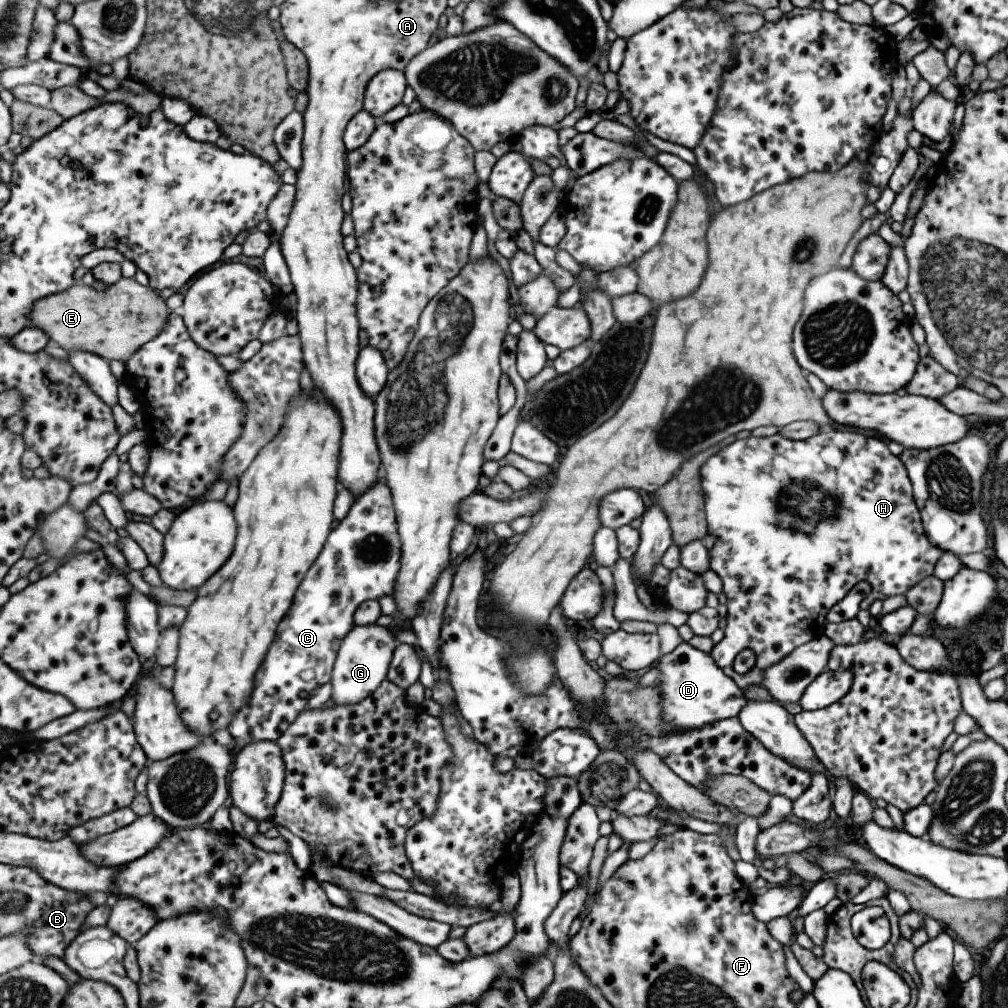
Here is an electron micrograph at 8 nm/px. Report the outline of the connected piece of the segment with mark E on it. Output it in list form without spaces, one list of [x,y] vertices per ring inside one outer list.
[[[123,278],[101,292],[79,281],[65,293],[55,293],[39,301],[35,305],[29,326],[42,328],[47,334],[50,334],[51,340],[60,344],[61,348],[69,353],[74,350],[82,350],[98,354],[108,361],[127,362],[142,346],[157,338],[168,325],[171,313],[169,313],[165,298],[161,298],[158,292],[150,284],[143,286],[133,278]]]

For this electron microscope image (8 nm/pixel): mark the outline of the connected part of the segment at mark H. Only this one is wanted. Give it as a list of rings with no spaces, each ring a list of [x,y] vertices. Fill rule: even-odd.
[[[829,428],[819,431],[815,436],[800,441],[790,441],[777,433],[768,437],[754,437],[750,435],[750,437],[735,440],[729,446],[719,449],[702,465],[700,469],[700,485],[705,494],[705,517],[707,522],[707,533],[701,539],[701,542],[707,549],[708,568],[719,576],[722,582],[722,592],[726,596],[726,617],[723,637],[713,645],[710,655],[714,659],[714,663],[719,667],[719,670],[725,676],[728,676],[742,691],[748,686],[753,686],[753,684],[761,686],[761,682],[764,679],[763,671],[787,657],[794,648],[823,635],[824,626],[827,624],[827,611],[849,593],[858,582],[865,581],[870,586],[869,594],[860,602],[861,610],[868,609],[874,600],[882,600],[883,602],[884,598],[904,595],[910,586],[919,582],[919,579],[932,574],[934,564],[944,553],[941,549],[931,546],[931,543],[923,534],[920,514],[912,497],[910,480],[899,457],[893,456],[883,441],[864,437],[859,432],[853,430],[834,430]],[[783,514],[789,514],[789,518],[791,518],[791,514],[793,516],[797,514],[799,518],[803,518],[803,526],[799,526],[799,530],[791,530],[791,526],[789,526],[789,530],[783,530]],[[743,648],[752,650],[755,656],[755,663],[747,672],[738,674],[733,671],[731,666],[733,658]]]

